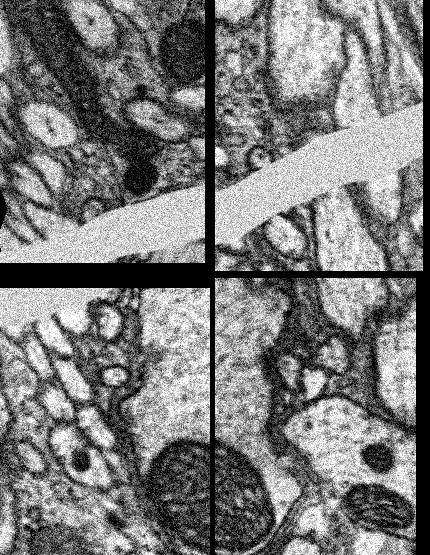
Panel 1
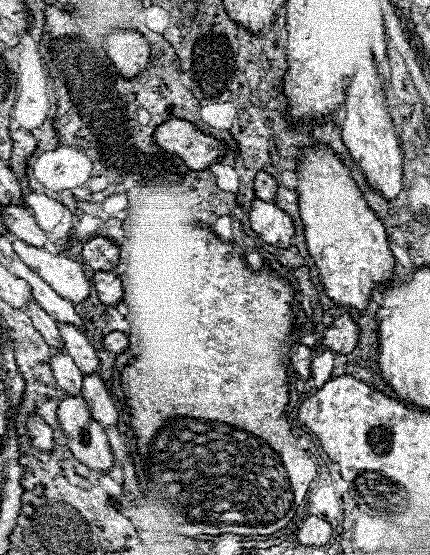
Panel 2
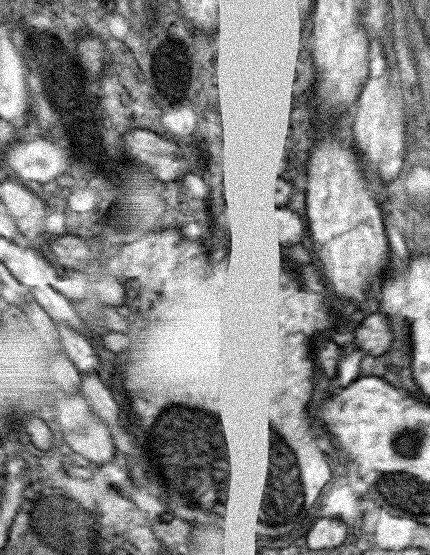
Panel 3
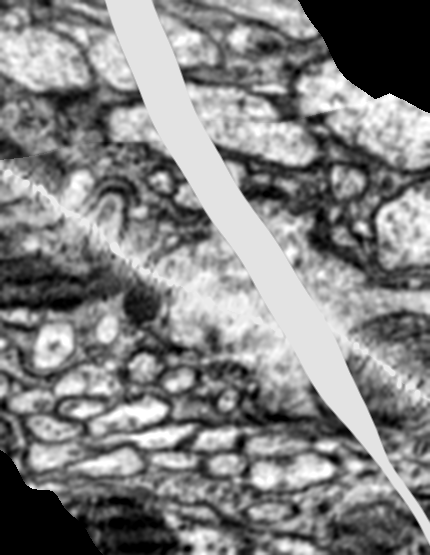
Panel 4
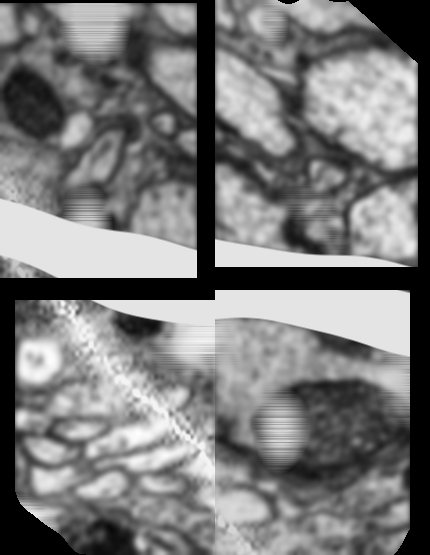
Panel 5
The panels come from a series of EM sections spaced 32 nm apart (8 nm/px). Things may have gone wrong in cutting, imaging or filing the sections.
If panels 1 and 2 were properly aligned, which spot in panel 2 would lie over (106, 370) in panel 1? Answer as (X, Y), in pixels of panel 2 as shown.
(106, 335)

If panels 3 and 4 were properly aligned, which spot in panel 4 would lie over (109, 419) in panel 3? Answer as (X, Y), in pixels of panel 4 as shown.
(291, 447)

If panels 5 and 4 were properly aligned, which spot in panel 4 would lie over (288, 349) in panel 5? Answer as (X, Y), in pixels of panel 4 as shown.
(341, 290)

